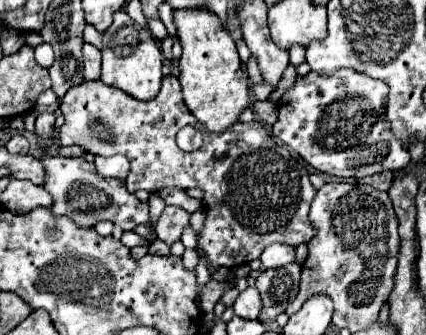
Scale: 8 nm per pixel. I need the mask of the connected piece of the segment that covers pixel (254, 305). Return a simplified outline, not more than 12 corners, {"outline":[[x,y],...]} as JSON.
{"outline":[[247,287],[235,299],[233,311],[241,319],[257,319],[259,291]]}

